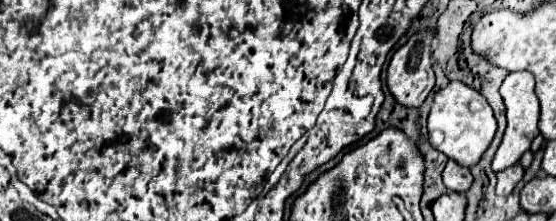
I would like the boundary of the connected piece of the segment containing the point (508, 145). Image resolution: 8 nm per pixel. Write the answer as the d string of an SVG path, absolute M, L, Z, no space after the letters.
M527 71L509 73L501 85L501 97L503 97L505 107L507 107L507 129L505 129L503 141L501 141L501 145L493 157L493 163L491 163L493 171L503 171L503 169L511 167L513 163L517 163L521 159L521 155L531 147L531 141L539 135L539 129L537 129L539 99L537 99L533 87L535 87L535 79Z

